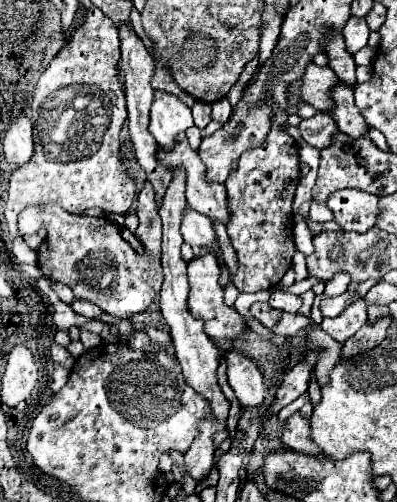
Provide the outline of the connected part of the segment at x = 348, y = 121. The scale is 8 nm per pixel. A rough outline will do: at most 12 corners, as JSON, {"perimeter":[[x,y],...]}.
{"perimeter":[[338,85],[330,111],[340,131],[368,137],[370,125],[354,103],[352,87]]}

